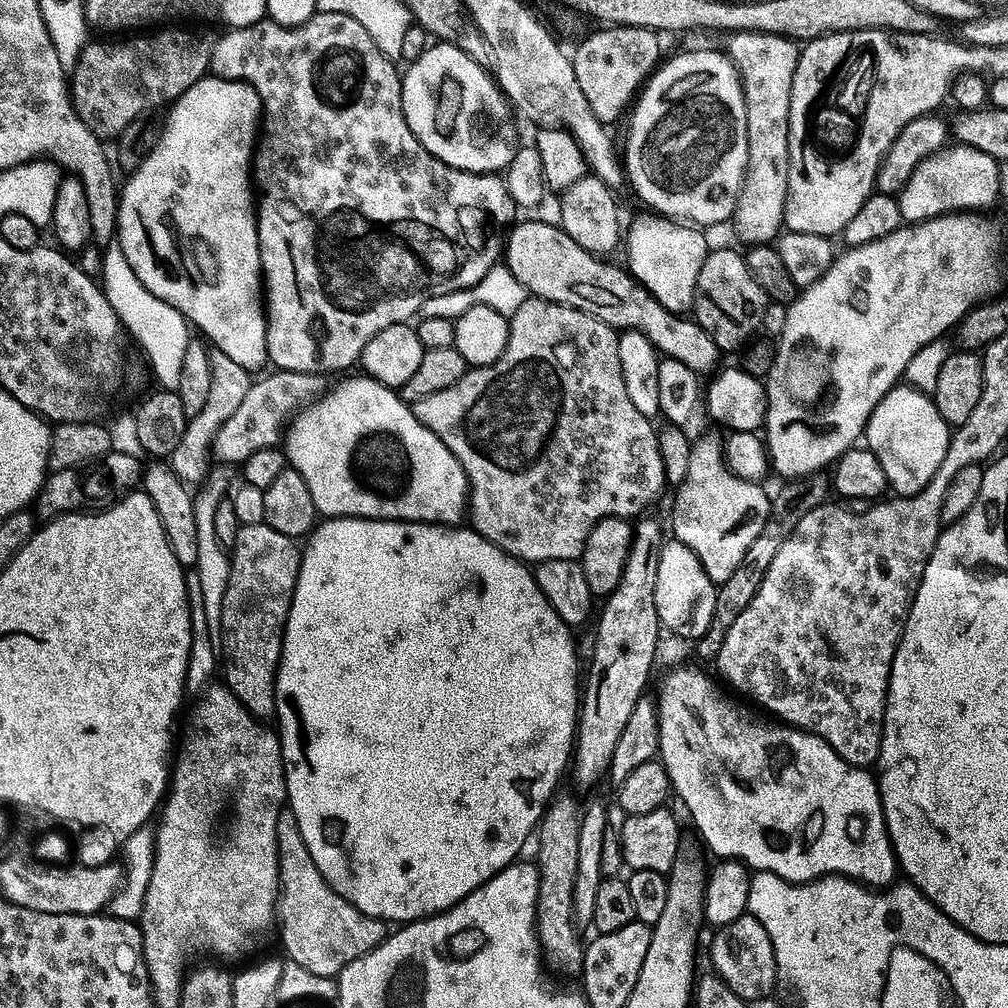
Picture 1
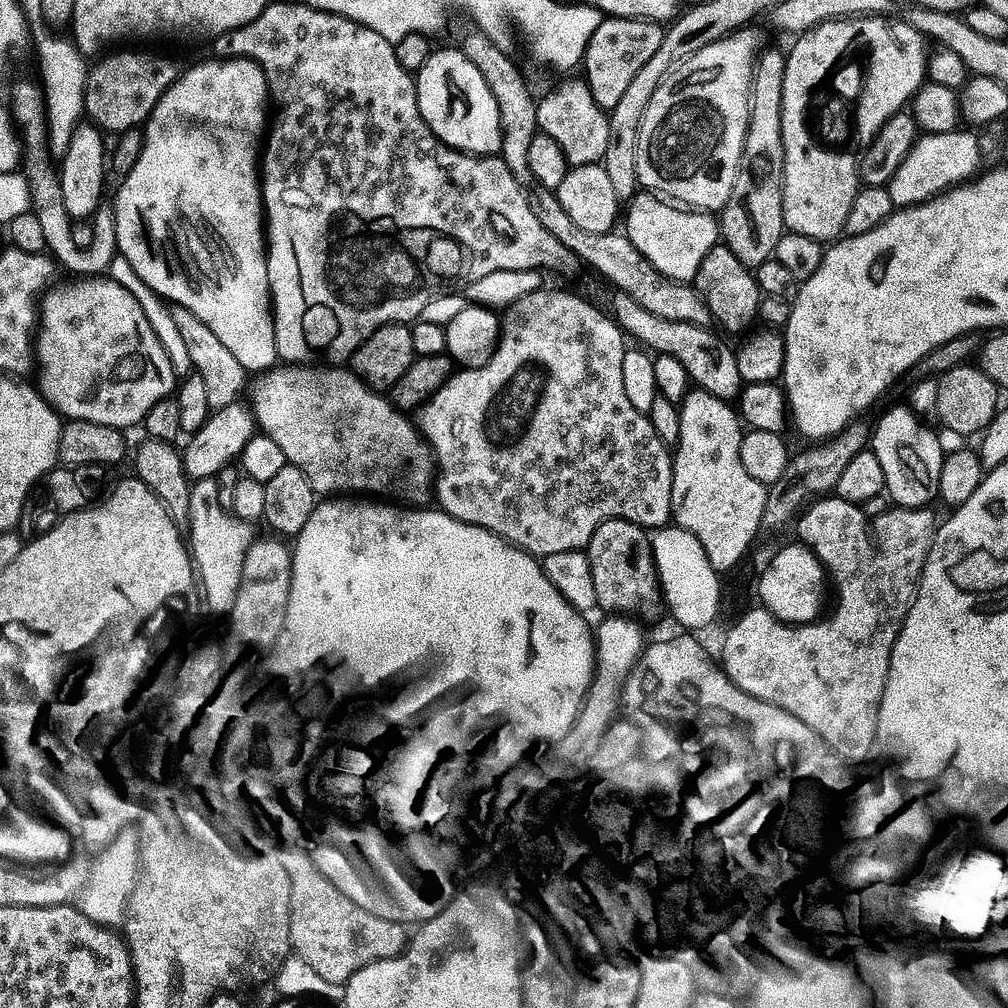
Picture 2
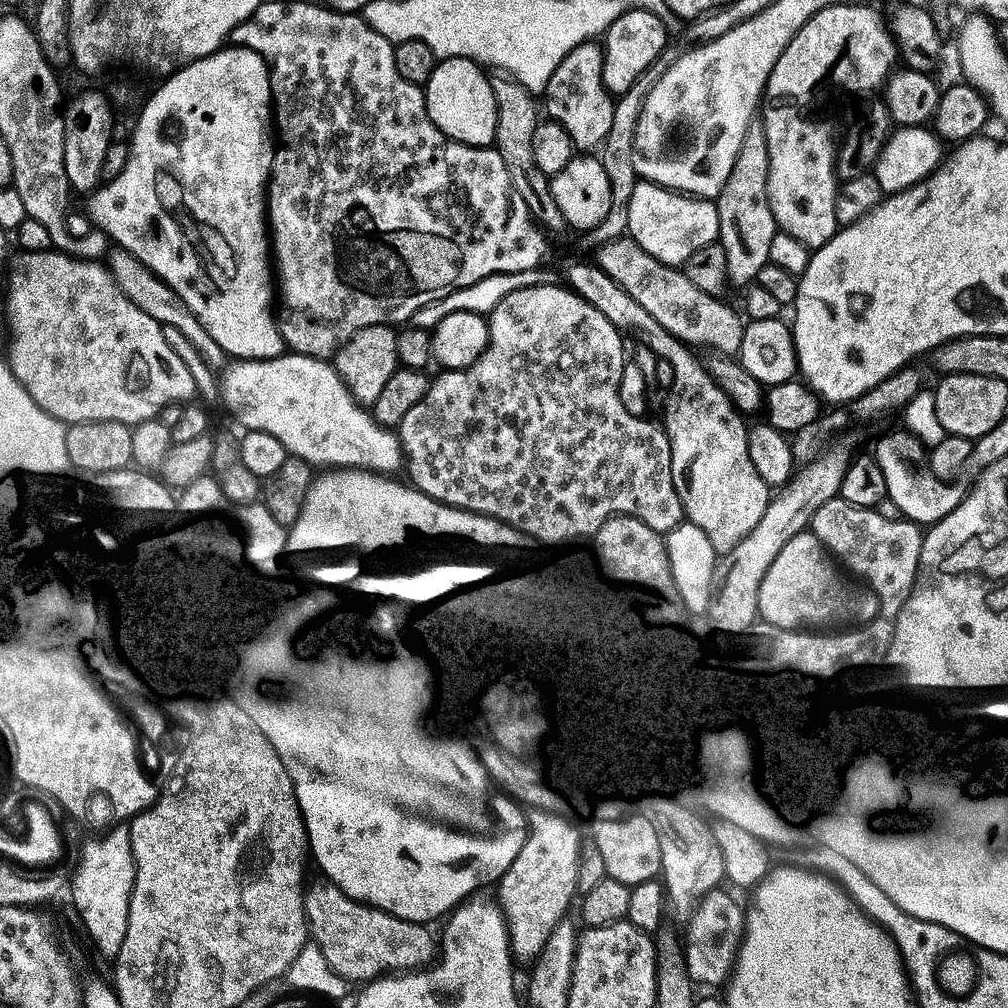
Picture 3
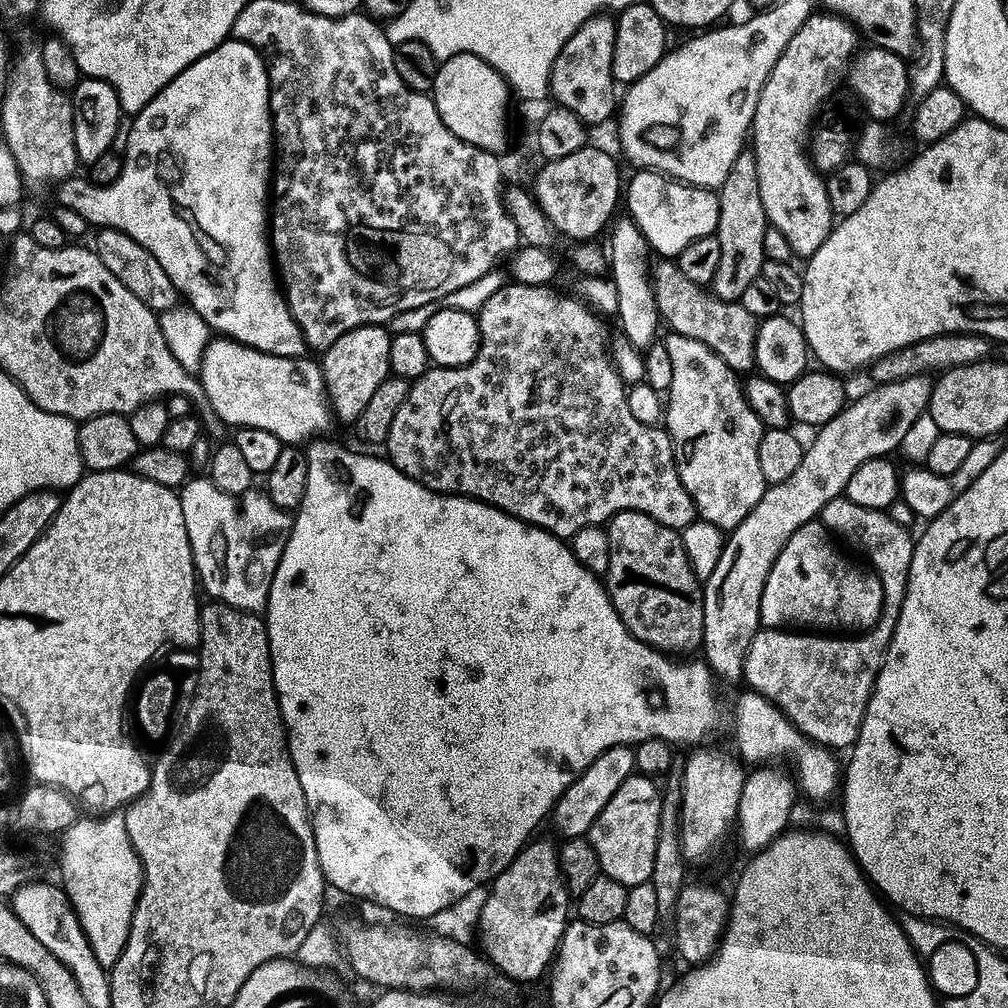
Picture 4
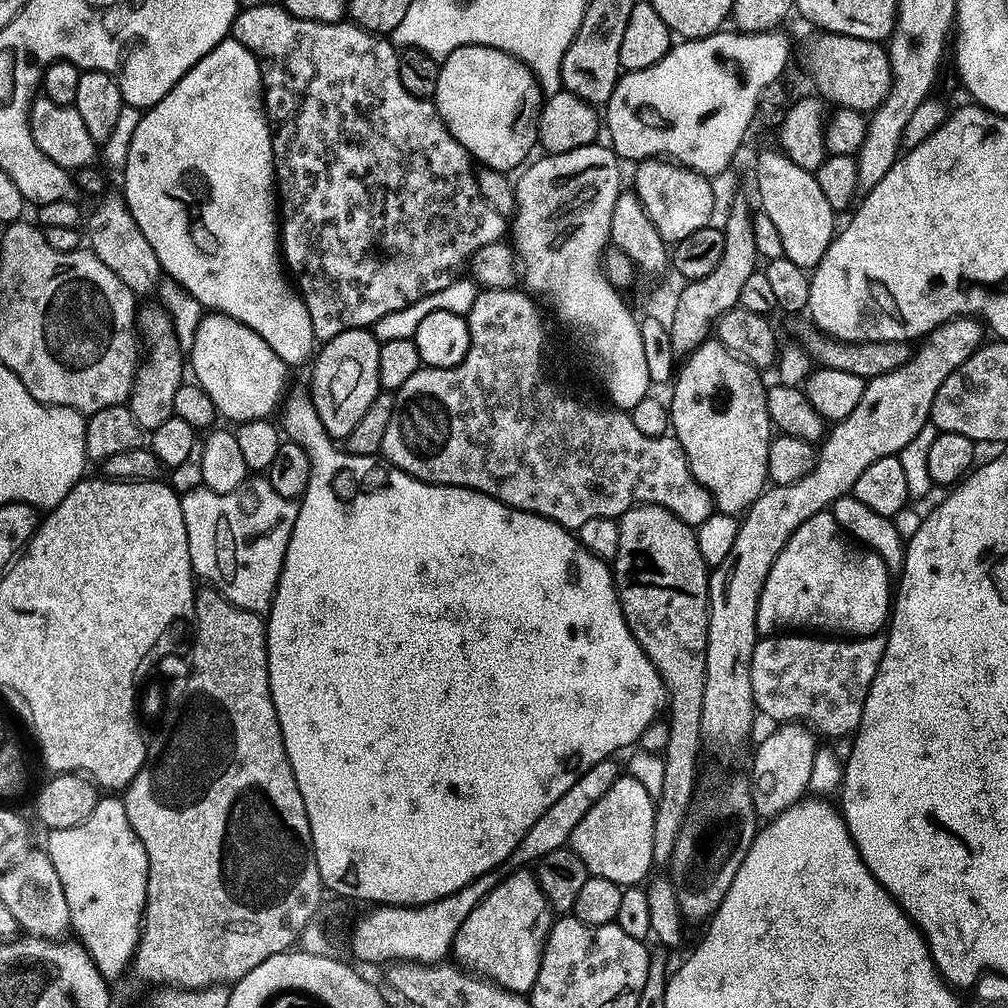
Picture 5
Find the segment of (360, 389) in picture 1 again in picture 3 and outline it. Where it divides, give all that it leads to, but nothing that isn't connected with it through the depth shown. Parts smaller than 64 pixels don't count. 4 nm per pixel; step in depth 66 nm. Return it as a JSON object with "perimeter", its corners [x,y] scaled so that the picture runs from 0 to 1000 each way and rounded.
{"perimeter":[[[283,351],[271,357],[234,357],[227,360],[220,369],[222,378],[218,381],[218,393],[226,404],[226,409],[239,421],[239,426],[247,429],[259,429],[260,431],[272,431],[280,442],[284,442],[287,453],[303,456],[313,466],[336,466],[338,464],[355,464],[358,468],[371,468],[374,470],[393,470],[393,467],[400,465],[403,460],[403,449],[401,441],[397,439],[397,434],[392,428],[381,425],[375,420],[364,404],[353,400],[347,386],[341,382],[341,377],[333,370],[332,364],[324,357],[313,357],[311,353],[296,353]]]}

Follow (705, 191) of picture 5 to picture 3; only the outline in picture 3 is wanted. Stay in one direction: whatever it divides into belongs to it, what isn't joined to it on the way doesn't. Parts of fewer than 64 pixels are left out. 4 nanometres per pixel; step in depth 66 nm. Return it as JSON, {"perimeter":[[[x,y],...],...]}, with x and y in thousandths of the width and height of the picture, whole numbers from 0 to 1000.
{"perimeter":[[[634,180],[624,200],[623,232],[632,243],[653,260],[663,266],[678,267],[683,258],[702,243],[713,239],[715,216],[713,205],[707,199],[695,198],[693,195],[680,194],[678,191],[664,190],[643,180]]]}

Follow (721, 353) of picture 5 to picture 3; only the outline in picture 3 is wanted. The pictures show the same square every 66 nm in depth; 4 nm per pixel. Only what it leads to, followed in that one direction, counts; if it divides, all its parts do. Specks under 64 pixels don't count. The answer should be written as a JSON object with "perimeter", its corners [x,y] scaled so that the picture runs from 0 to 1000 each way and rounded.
{"perimeter":[[[636,313],[635,325],[639,328],[638,340],[646,346],[651,355],[658,355],[669,365],[671,394],[667,397],[667,410],[663,413],[661,428],[667,443],[667,469],[669,486],[677,495],[682,519],[692,522],[704,534],[705,541],[714,554],[722,552],[732,538],[748,530],[748,522],[756,518],[760,506],[768,495],[767,485],[763,484],[745,457],[743,440],[744,422],[733,406],[726,401],[725,395],[713,385],[712,379],[699,368],[699,360],[690,354],[686,344],[676,337],[670,337],[649,315]]]}

